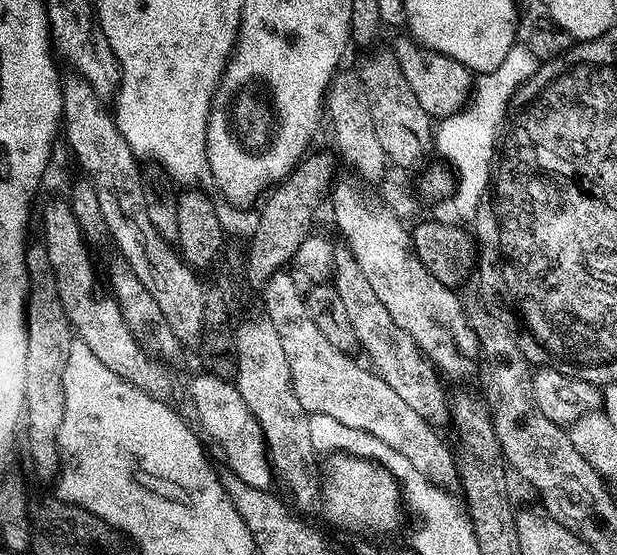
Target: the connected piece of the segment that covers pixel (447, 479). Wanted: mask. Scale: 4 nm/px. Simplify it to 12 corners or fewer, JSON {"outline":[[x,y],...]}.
{"outline":[[289,271],[265,285],[310,415],[380,437],[436,485],[457,481],[440,432],[331,345]]}

